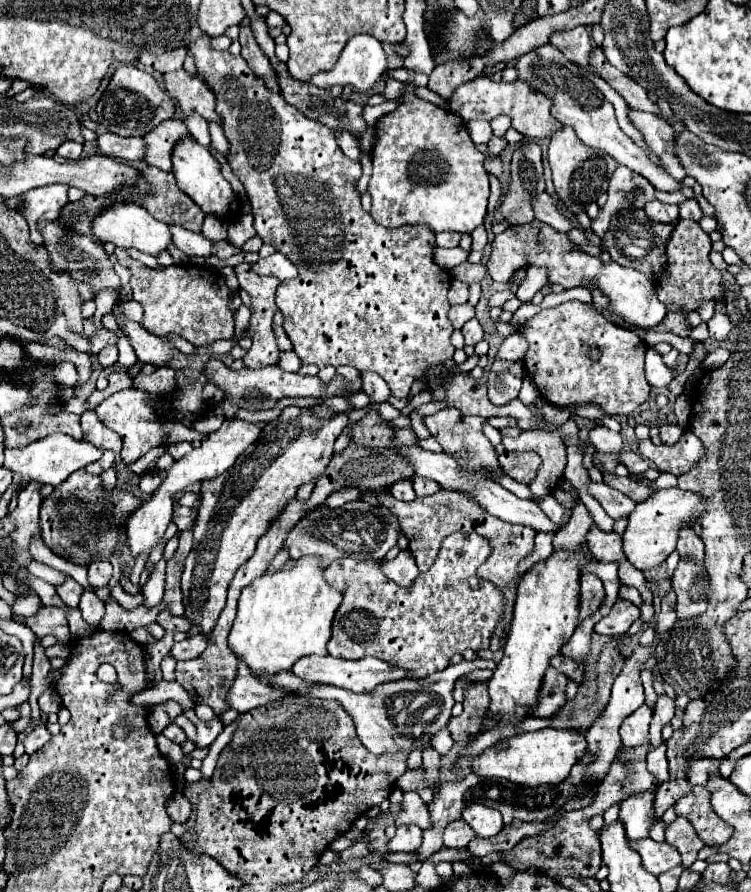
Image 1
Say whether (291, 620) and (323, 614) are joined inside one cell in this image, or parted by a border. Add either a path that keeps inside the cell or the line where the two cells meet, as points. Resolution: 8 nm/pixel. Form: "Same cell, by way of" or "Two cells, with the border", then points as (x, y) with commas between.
Same cell, by way of (307, 620)

